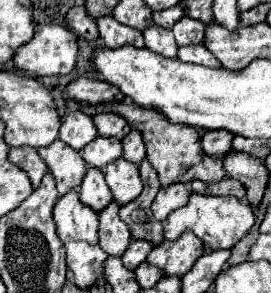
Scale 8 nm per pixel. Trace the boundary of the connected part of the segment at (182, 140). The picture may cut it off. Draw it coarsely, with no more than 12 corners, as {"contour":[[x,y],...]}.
{"contour":[[115,103],[143,133],[163,187],[201,179],[207,195],[245,199],[221,171],[203,171],[199,131],[175,127],[159,111]]}

